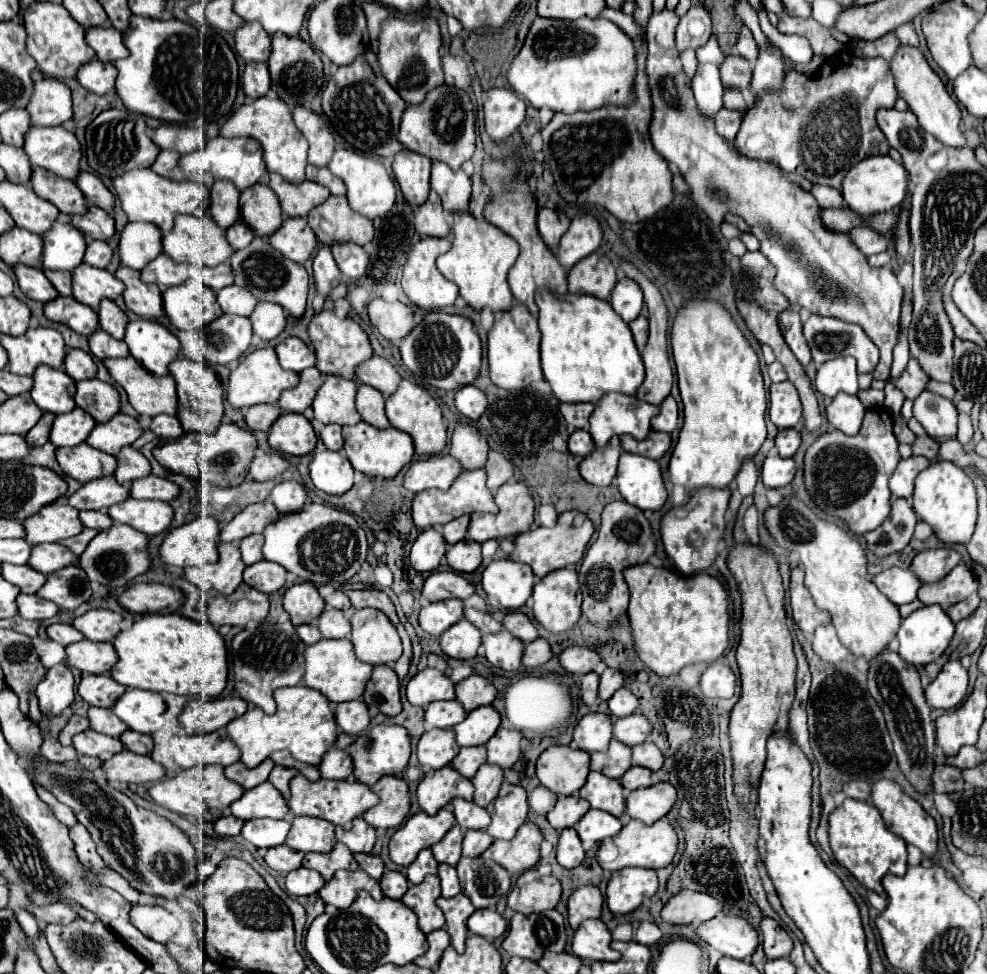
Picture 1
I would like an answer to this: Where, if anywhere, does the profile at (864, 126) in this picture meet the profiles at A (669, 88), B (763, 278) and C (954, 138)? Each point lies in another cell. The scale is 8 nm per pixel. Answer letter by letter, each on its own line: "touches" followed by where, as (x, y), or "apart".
A: touches (757, 160)
B: apart
C: touches (893, 79)

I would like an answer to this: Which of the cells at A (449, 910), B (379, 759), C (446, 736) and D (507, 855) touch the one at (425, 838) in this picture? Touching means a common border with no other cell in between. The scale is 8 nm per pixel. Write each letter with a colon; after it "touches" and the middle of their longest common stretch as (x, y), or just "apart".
A: apart
B: apart
C: apart
D: apart

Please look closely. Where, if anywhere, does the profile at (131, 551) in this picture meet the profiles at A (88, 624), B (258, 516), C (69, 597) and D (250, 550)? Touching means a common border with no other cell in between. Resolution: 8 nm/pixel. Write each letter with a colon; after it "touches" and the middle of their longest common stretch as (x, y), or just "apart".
A: apart
B: apart
C: touches (85, 572)
D: apart

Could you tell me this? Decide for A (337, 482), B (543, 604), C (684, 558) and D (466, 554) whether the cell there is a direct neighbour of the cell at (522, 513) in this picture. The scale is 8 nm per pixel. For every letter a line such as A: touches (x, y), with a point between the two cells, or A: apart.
A: apart
B: apart
C: apart
D: touches (474, 540)

